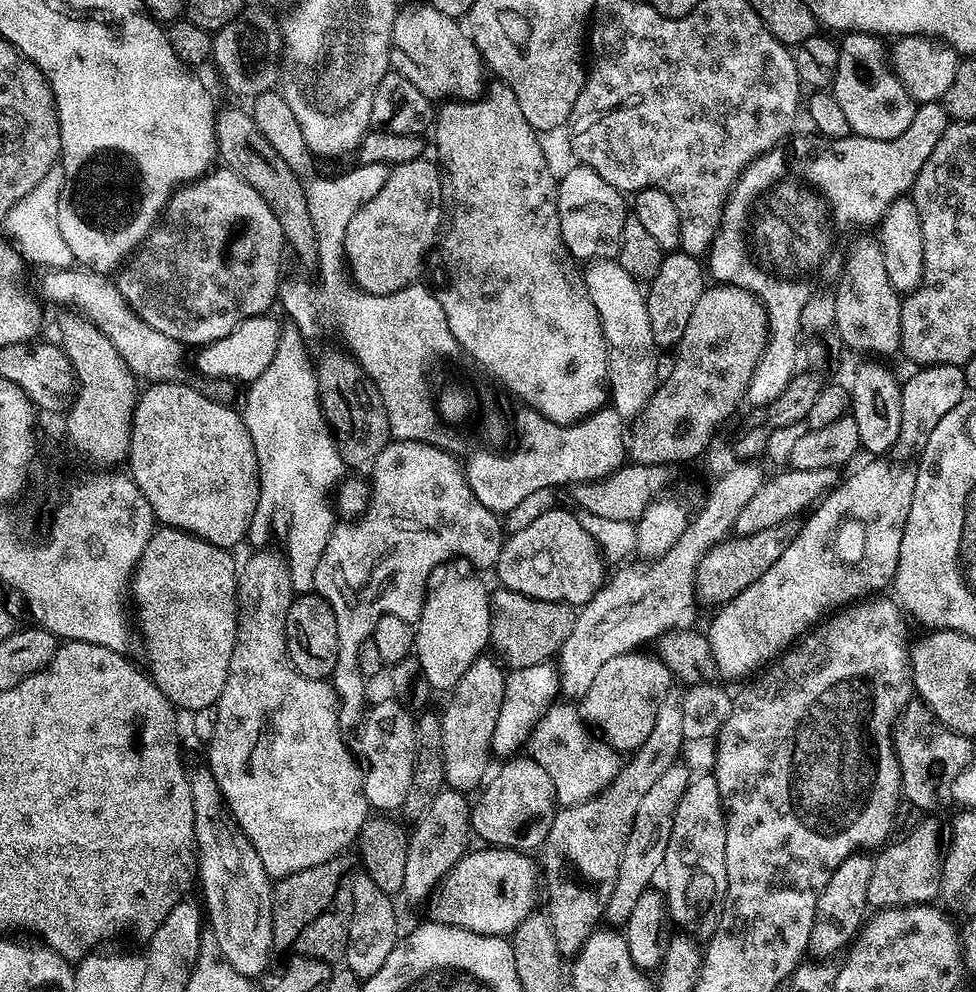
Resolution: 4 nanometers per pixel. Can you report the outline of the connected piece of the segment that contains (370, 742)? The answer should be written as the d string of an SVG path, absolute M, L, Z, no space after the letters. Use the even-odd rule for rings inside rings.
M394 698L380 700L367 709L363 717L364 729L360 732L360 752L363 760L364 793L369 809L380 814L392 814L403 809L406 794L410 794L410 782L414 774L416 757L416 721L413 713Z

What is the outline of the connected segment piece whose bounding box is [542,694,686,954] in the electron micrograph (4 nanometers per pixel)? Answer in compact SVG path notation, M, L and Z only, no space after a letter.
M669 694L663 702L658 706L658 714L654 718L654 730L650 730L650 735L646 737L646 742L642 742L642 746L638 746L635 752L627 757L626 763L621 767L619 774L599 792L597 796L592 796L588 800L583 800L580 804L569 804L561 807L553 818L549 833L542 845L542 853L544 852L544 864L542 860L542 874L548 878L548 909L546 914L552 922L554 936L558 942L559 950L562 954L575 954L579 952L581 946L586 942L589 934L597 931L598 925L604 920L604 911L610 902L610 894L614 894L614 882L618 882L618 866L622 862L622 854L626 850L626 838L630 838L630 830L634 826L634 814L638 814L638 805L641 804L642 798L646 795L646 790L650 790L650 786L654 786L654 782L658 782L658 778L662 778L662 774L666 774L666 770L670 770L670 766L674 766L685 751L686 741L682 732L683 703L681 697L676 694Z

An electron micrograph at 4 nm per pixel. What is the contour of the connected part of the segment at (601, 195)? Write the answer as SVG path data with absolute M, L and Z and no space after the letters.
M575 166L565 176L561 175L556 190L556 201L558 202L558 218L560 219L560 233L564 239L565 246L572 259L577 262L599 262L602 260L616 260L620 255L620 239L624 229L624 217L626 215L626 200L621 192L606 178L602 178L594 170L583 166Z

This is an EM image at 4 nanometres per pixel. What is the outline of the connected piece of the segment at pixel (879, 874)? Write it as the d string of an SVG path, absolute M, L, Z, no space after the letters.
M924 818L916 829L901 835L898 839L901 840L893 839L891 843L875 853L874 874L870 874L868 891L868 902L873 909L883 910L903 908L909 904L926 904L939 897L942 863L939 822L936 818Z

